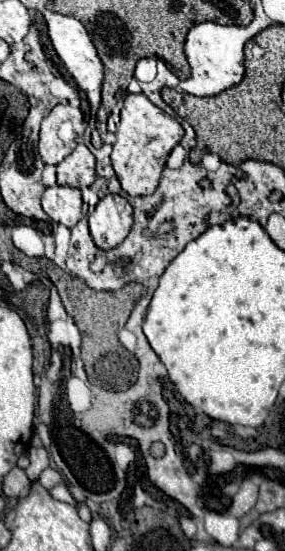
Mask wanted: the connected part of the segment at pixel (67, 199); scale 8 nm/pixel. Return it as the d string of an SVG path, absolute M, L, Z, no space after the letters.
M53 185L47 187L43 197L43 211L55 221L65 227L73 227L81 219L81 193L73 187Z

